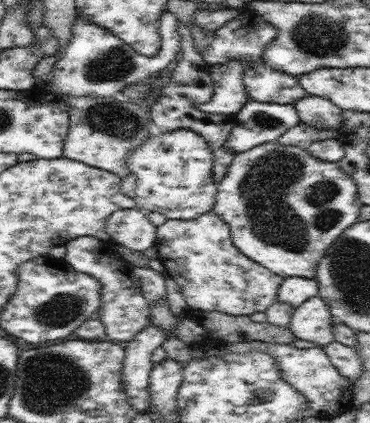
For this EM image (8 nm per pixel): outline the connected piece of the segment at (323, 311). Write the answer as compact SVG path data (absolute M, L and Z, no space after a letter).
M318 294L294 309L289 329L296 338L308 340L323 347L335 340L332 320L329 305Z

